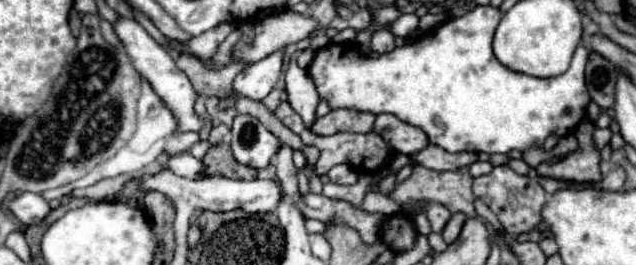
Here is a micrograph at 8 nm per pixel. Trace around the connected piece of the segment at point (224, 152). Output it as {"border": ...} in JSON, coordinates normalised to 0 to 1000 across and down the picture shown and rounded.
{"border":[[[358,543],[330,558],[324,574],[318,619],[330,664],[355,664],[355,672],[368,672],[368,679],[399,679],[399,634],[368,611],[368,589],[362,581]]]}

